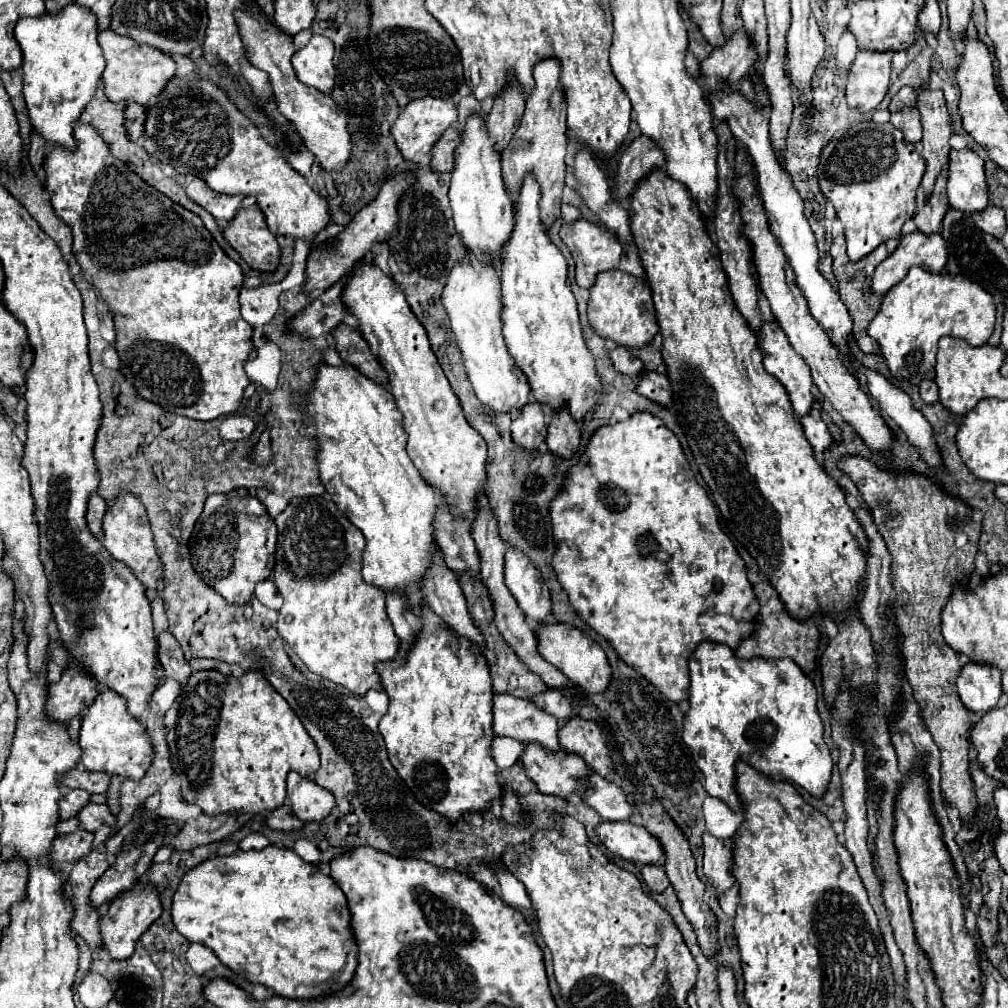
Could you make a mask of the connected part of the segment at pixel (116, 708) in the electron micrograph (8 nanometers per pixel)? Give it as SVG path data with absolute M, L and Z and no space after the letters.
M111 689L99 693L93 705L85 711L79 731L79 745L83 749L81 763L87 771L103 771L107 775L121 775L133 781L139 781L147 773L155 755L147 729L131 717L127 711L127 701Z

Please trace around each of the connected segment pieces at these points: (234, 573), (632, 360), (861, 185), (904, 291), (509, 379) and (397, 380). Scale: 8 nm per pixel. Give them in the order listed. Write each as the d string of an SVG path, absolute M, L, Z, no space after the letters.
M235 489L223 495L209 495L205 509L191 535L191 563L211 585L233 605L245 605L259 581L271 577L275 565L277 525L265 505L249 495L247 489Z
M617 347L611 351L611 361L615 365L615 369L619 369L619 373L625 373L629 377L639 377L645 371L645 365L641 359L637 359L631 351L627 351L625 347Z
M859 123L843 133L841 139L829 141L821 149L821 161L817 167L819 189L829 203L833 203L837 217L845 227L847 239L847 255L851 261L859 261L869 255L875 247L885 243L887 239L901 237L901 227L915 215L915 199L917 189L921 185L921 177L925 173L925 161L919 155L917 147L903 139L897 127L891 123Z
M911 267L907 277L885 295L867 333L879 343L891 375L917 385L923 379L935 377L937 343L943 335L967 339L969 345L977 347L987 343L993 333L993 325L993 297L975 281L969 281L963 275L951 277L943 273L929 273L923 267Z
M469 253L465 261L459 261L453 267L441 299L449 313L457 347L463 353L465 369L479 401L499 413L511 413L525 407L529 403L527 379L523 377L523 373L519 373L519 369L515 369L515 365L511 365L511 357L507 357L507 347L503 345L503 303L495 267L481 265Z
M361 261L353 269L343 301L347 301L347 309L351 309L351 313L361 321L363 337L369 343L371 353L389 373L389 385L397 409L405 415L403 425L409 437L407 451L415 467L423 479L447 499L451 513L473 519L477 495L483 493L487 479L487 445L467 423L459 399L431 351L423 325L413 315L395 281L369 261Z

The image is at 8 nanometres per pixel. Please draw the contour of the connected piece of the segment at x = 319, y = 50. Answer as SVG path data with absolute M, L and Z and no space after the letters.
M313 35L309 43L295 51L293 59L295 75L301 83L319 89L321 93L331 93L335 87L335 67L333 67L333 45L323 35Z

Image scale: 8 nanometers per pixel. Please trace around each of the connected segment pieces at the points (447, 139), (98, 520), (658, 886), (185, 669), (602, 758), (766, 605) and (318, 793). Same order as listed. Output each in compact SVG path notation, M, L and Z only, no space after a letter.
M453 127L447 129L447 133L443 133L443 137L435 143L431 169L437 173L451 173L455 167L455 149L459 143L461 143L459 131L455 131Z
M93 495L89 499L89 507L87 507L87 525L91 529L91 533L101 539L103 537L103 529L101 529L101 523L103 523L103 515L107 513L107 503L105 499L101 499L99 495Z
M643 865L641 875L643 875L647 887L651 891L655 891L655 893L663 893L669 887L667 873L665 873L665 869L661 865Z
M169 631L159 637L159 663L167 677L173 677L179 685L187 685L189 677L193 675L189 663L183 657L183 651L179 649L179 643L169 635Z
M571 717L559 729L559 745L569 753L579 755L591 771L607 777L613 773L611 751L601 727L595 721Z
M767 581L759 583L755 587L755 595L761 603L761 611L759 611L759 617L755 621L755 631L749 639L745 639L739 645L735 655L739 659L755 659L755 657L783 659L783 657L789 657L805 673L813 673L817 669L817 651L819 651L819 641L821 641L821 633L815 627L815 623L801 623L801 621L795 621L791 615L787 615L787 609L781 603L777 591Z
M295 771L287 775L287 797L291 801L293 815L301 821L321 823L335 807L335 797L331 797L327 789L319 787L307 777L299 777Z

